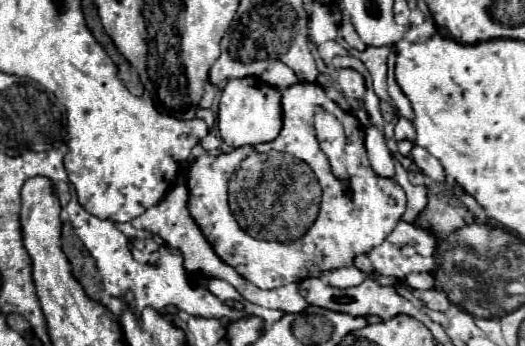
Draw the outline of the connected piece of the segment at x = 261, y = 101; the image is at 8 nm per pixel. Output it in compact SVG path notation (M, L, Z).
M239 78L227 80L219 98L219 118L217 130L221 140L229 148L251 146L271 142L281 130L281 110L279 110L279 90L267 86L259 78Z

